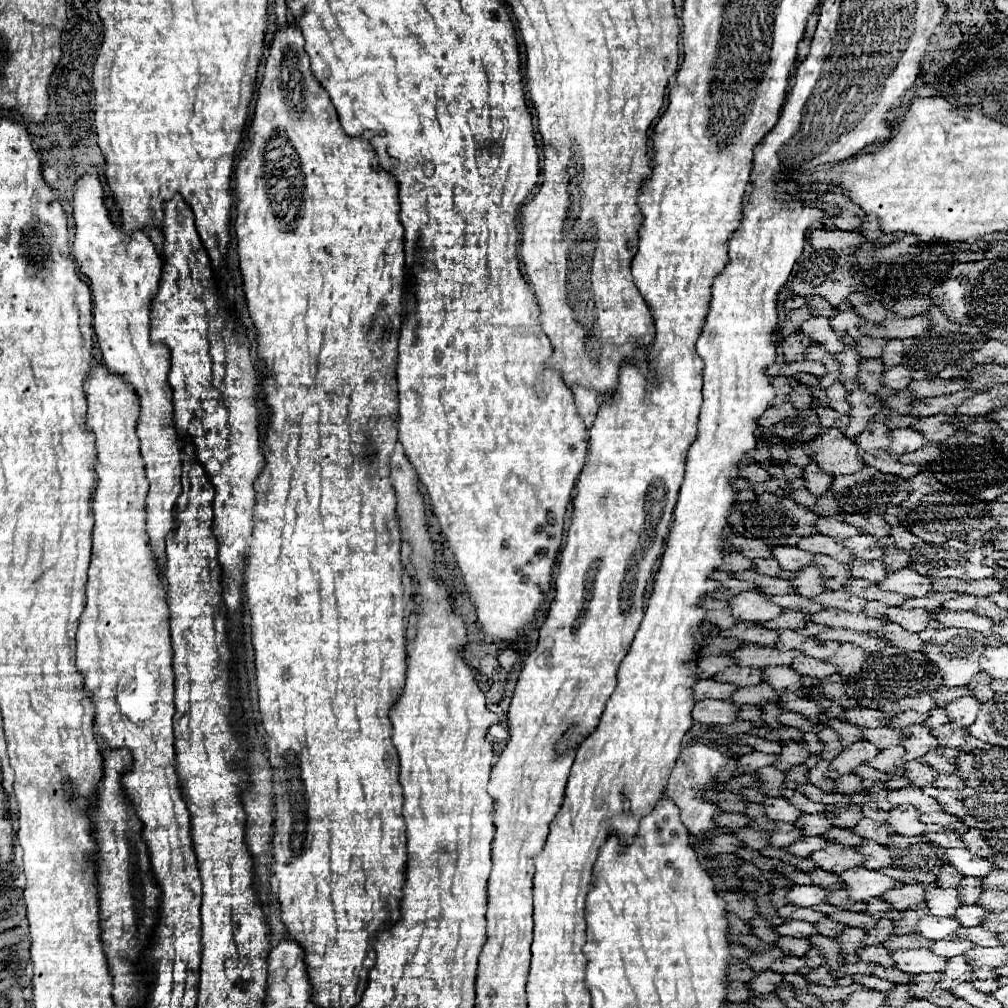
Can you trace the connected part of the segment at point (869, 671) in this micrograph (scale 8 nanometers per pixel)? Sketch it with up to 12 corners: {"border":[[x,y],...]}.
{"border":[[885,647],[861,675],[831,675],[845,709],[927,713],[943,687],[921,651]]}

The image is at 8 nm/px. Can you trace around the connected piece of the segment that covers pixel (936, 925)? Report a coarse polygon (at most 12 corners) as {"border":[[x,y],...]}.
{"border":[[927,915],[917,933],[927,939],[951,939],[961,929],[955,919]]}

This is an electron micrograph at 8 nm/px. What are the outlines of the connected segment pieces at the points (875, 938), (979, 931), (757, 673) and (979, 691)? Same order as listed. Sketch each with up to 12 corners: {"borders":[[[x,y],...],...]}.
{"borders":[[[881,919],[867,931],[863,945],[883,943],[895,931],[893,919]],[[963,927],[959,937],[981,947],[997,947],[1001,939],[987,927]],[[733,665],[713,679],[739,687],[759,685],[763,669]],[[979,673],[975,683],[969,683],[973,695],[985,701],[993,697],[993,683],[1005,681]]]}

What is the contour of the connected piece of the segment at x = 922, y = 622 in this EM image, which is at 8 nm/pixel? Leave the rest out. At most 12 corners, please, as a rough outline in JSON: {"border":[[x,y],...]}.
{"border":[[871,601],[865,613],[895,621],[907,631],[941,629],[925,609],[889,607]]}

